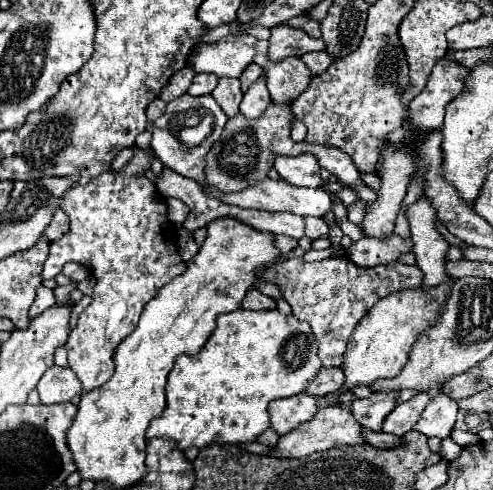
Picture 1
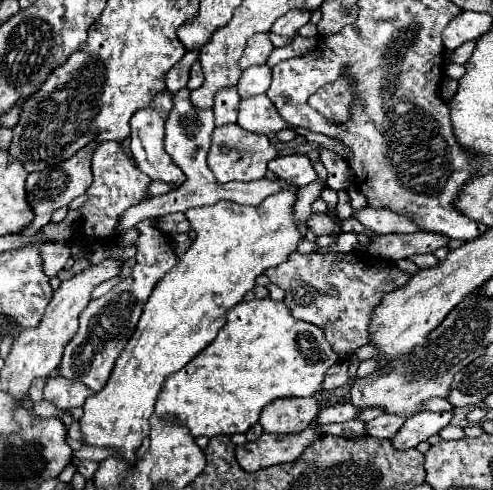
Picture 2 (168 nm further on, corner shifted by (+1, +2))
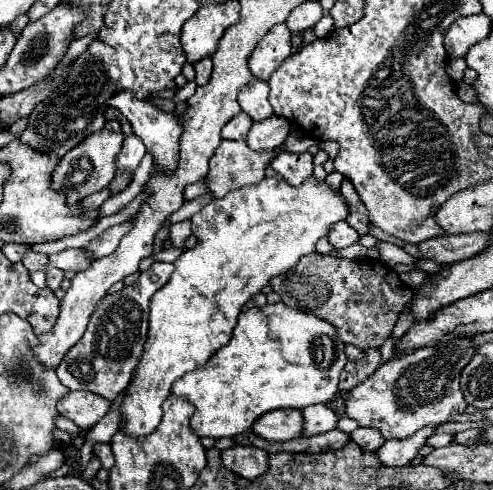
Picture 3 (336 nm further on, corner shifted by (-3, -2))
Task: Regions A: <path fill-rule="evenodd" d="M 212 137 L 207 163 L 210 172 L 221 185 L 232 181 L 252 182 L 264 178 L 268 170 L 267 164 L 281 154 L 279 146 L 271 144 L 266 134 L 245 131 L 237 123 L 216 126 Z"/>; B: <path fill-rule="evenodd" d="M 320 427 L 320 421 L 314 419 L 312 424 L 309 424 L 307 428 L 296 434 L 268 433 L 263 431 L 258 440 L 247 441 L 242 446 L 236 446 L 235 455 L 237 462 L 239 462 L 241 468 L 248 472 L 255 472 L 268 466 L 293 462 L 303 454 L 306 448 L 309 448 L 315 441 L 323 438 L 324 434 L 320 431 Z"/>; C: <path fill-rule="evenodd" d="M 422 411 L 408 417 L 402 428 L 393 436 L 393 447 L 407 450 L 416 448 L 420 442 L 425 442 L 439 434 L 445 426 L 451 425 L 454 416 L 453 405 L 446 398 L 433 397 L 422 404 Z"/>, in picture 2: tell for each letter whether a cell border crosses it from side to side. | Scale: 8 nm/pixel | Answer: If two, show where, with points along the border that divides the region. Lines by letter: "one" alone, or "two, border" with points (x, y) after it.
A: one
B: one
C: two, border (423, 410), (438, 411), (452, 410)

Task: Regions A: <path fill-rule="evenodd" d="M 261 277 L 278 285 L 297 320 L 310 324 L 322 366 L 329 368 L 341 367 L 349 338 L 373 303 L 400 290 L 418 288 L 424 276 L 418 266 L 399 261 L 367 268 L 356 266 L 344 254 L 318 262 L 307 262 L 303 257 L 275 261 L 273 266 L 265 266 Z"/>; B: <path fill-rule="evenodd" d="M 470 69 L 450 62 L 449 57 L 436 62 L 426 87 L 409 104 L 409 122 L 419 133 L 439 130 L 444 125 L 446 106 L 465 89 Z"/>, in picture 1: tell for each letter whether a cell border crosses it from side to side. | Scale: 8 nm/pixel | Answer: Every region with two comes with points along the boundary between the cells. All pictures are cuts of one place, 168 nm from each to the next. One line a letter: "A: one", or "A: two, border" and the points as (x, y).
A: one
B: one

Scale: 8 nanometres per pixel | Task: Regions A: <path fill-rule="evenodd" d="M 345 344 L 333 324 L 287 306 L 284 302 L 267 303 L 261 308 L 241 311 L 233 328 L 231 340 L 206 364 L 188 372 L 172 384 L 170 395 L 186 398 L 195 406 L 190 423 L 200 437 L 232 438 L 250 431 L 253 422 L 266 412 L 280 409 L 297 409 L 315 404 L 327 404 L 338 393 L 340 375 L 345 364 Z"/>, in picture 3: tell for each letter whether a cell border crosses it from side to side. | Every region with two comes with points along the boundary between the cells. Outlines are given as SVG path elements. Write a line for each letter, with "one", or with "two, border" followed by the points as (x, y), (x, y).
A: one

